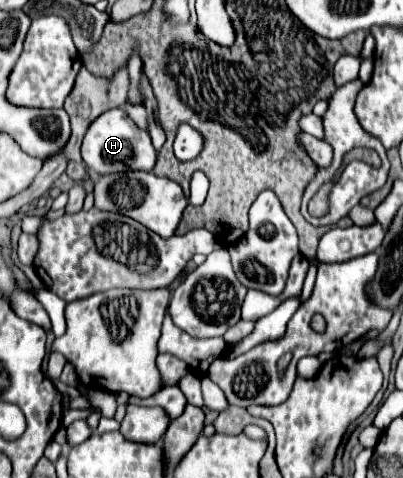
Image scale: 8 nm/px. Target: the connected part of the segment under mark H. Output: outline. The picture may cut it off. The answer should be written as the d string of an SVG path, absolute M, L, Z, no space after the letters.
M114 108L96 118L82 142L82 158L86 166L98 174L128 172L128 170L152 170L156 164L156 150L148 132L140 130L124 108Z

